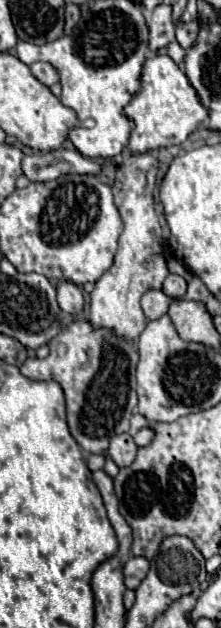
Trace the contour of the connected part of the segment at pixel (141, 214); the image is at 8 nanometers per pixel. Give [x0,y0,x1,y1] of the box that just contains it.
[90,153,168,343]

